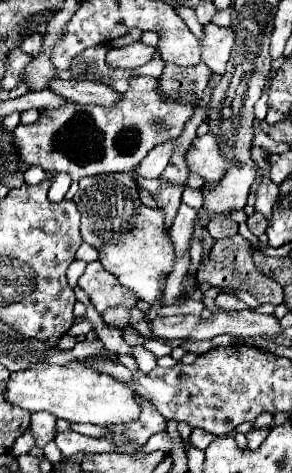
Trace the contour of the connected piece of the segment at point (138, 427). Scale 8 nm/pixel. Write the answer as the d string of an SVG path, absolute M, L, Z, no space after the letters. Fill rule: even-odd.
M144 398L138 400L140 402L140 408L142 408L142 414L136 422L132 424L126 424L126 426L112 426L110 430L114 430L114 440L110 438L110 442L114 444L126 444L126 442L134 442L134 444L146 444L146 440L152 436L152 434L158 434L158 432L164 432L166 430L166 420L162 418L162 414Z

